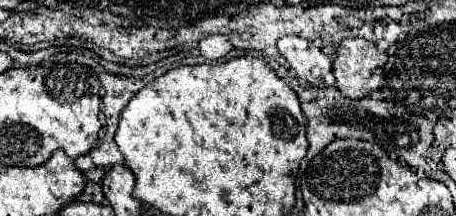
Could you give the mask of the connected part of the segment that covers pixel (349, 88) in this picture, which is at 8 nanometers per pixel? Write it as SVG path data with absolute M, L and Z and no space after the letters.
M343 39L339 43L337 55L333 55L333 75L337 81L337 89L343 97L359 99L369 95L371 91L377 91L383 85L383 65L387 61L387 53L381 53L373 41L367 39Z

